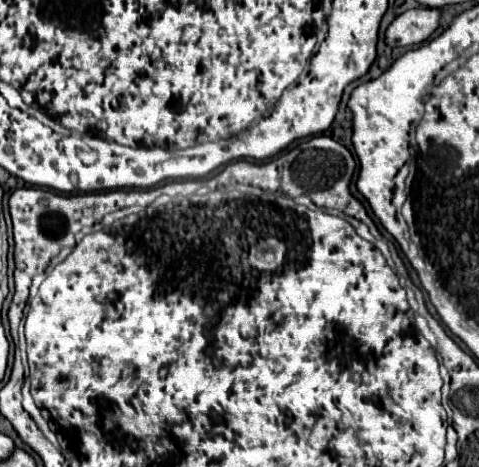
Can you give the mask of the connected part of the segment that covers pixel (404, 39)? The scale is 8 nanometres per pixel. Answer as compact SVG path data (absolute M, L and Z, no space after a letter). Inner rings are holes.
M413 8L397 16L385 32L385 42L393 46L413 46L427 40L441 20L439 8Z

